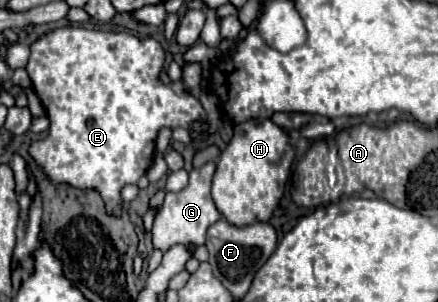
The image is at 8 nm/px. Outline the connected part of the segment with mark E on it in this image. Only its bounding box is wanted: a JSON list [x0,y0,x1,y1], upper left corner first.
[27,27,207,213]

